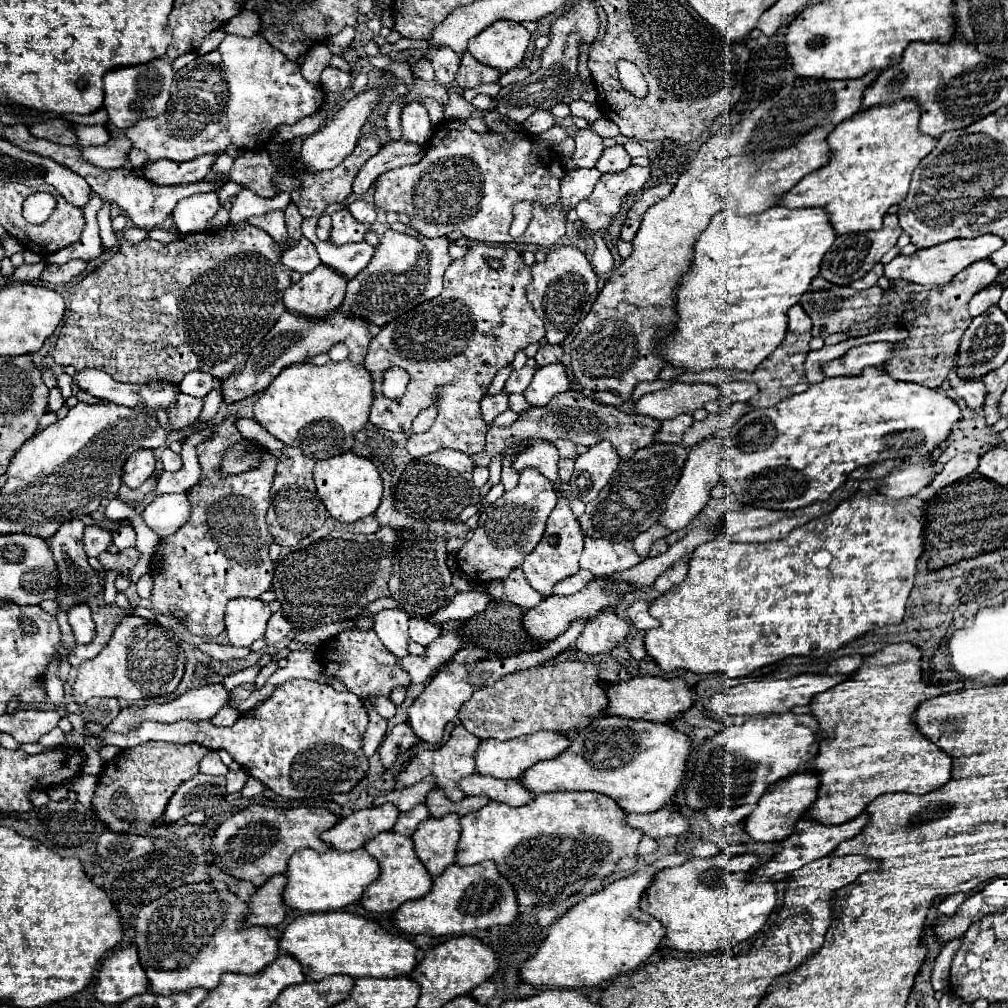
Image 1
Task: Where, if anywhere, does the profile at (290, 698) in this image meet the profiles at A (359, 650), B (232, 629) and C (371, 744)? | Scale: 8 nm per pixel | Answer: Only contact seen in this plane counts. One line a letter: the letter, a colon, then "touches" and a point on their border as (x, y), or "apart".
A: touches (354, 694)
B: apart
C: touches (365, 729)

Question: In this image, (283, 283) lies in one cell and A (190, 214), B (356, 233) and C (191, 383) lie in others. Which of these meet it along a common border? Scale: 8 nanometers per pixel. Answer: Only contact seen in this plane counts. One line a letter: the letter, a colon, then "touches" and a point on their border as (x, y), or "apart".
A: touches (193, 232)
B: apart
C: touches (200, 371)

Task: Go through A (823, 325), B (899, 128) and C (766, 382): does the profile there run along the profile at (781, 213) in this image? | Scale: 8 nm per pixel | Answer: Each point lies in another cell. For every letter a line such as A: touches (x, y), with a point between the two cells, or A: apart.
A: touches (807, 289)
B: touches (812, 206)
C: touches (772, 352)

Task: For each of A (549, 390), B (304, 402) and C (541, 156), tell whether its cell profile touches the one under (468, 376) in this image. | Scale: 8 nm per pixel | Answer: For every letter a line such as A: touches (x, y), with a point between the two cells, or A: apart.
A: apart
B: touches (372, 388)
C: touches (490, 243)

